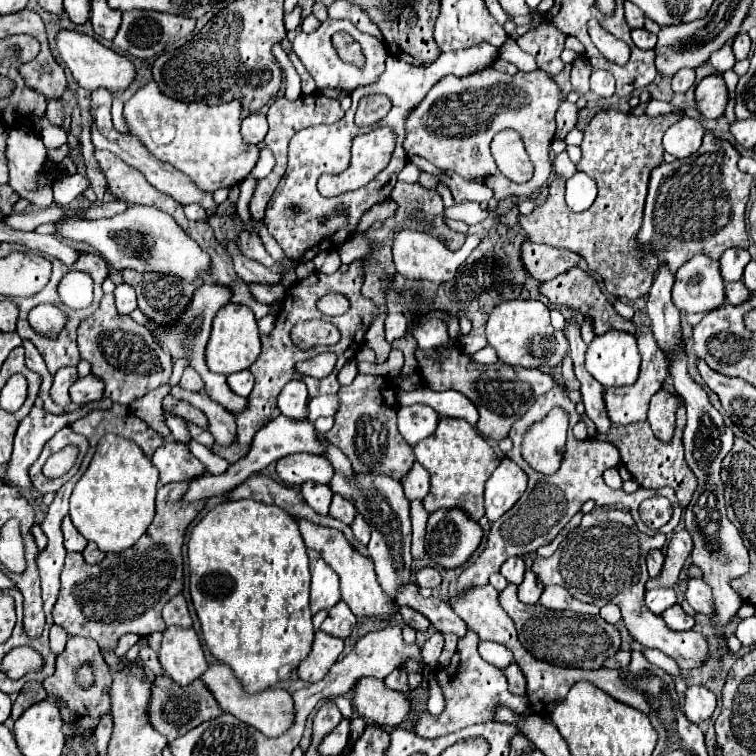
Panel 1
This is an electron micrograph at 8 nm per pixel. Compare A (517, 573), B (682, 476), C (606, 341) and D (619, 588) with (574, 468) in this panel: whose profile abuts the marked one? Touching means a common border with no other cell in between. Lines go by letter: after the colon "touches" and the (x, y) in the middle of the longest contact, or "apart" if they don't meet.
A: touches (507, 559)
B: touches (666, 486)
C: apart
D: touches (643, 532)

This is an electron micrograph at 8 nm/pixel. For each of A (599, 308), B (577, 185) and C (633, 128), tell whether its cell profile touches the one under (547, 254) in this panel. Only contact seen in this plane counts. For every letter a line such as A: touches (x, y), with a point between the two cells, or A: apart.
A: touches (559, 274)
B: apart
C: touches (554, 246)

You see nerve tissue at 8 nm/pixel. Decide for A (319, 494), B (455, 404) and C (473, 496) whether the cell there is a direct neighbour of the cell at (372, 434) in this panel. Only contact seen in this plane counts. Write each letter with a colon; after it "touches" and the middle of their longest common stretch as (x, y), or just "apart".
A: apart
B: touches (396, 396)
C: touches (414, 453)

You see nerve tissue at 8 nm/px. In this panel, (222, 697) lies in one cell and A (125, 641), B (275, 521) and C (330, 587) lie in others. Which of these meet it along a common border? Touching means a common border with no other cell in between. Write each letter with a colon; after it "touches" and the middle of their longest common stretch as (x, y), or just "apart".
A: apart
B: touches (240, 682)
C: apart

